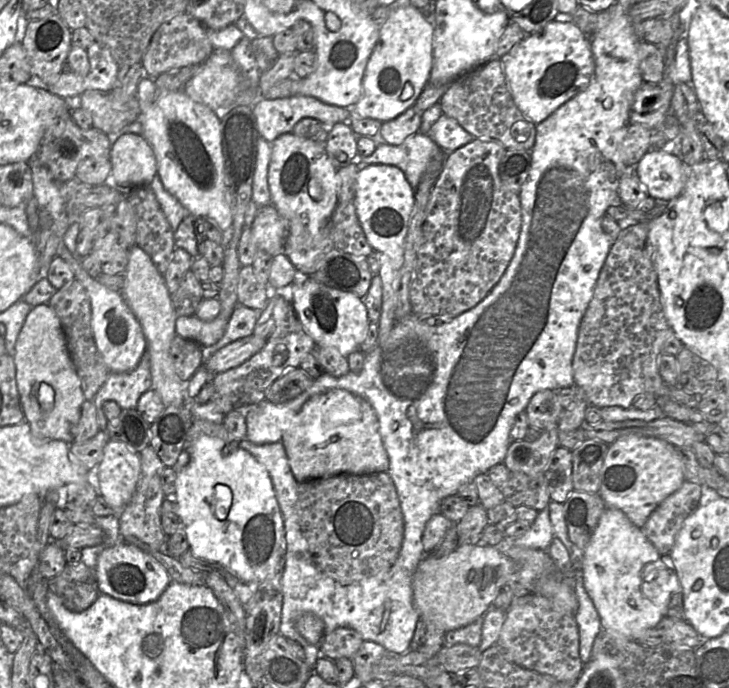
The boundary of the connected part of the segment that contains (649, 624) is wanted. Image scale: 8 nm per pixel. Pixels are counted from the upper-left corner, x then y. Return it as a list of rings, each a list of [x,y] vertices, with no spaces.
[[[606,507],[595,531],[583,550],[583,583],[601,620],[602,630],[617,632],[630,640],[636,640],[646,629],[656,628],[667,611],[671,598],[679,588],[676,572],[666,566],[655,548],[620,510]]]

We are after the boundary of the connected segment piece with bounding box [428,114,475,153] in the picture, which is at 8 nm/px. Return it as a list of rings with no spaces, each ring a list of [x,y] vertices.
[[[445,114],[432,125],[428,135],[446,153],[451,153],[475,139],[455,119]]]

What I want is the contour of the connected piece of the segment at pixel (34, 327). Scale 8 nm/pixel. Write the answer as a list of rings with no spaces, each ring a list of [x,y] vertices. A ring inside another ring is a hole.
[[[48,304],[33,307],[28,313],[15,345],[16,383],[27,422],[38,438],[73,444],[74,428],[86,400],[80,379],[71,360],[64,331],[55,311]]]

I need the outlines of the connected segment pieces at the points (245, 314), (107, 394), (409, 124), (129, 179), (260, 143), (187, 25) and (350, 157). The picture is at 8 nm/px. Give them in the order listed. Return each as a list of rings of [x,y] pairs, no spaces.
[[[237,305],[231,315],[223,337],[216,344],[205,348],[207,356],[234,341],[253,335],[261,312],[244,305]]]
[[[147,351],[133,371],[111,372],[92,400],[96,408],[99,430],[107,431],[108,420],[102,410],[105,401],[115,401],[122,410],[135,409],[140,396],[151,387],[152,376]]]
[[[407,109],[393,120],[382,122],[379,134],[390,145],[400,145],[408,136],[419,132],[424,111]]]
[[[123,133],[112,144],[111,174],[120,186],[149,186],[157,174],[155,153],[142,135]]]
[[[258,134],[252,201],[254,201],[259,208],[272,204],[271,193],[268,184],[268,172],[271,154],[272,143],[268,142]]]
[[[181,13],[162,23],[155,31],[141,64],[146,76],[156,79],[164,72],[193,64],[202,64],[213,51],[214,48],[202,28],[202,23],[188,13]]]
[[[348,123],[334,124],[324,144],[325,150],[335,168],[350,165],[358,154],[356,135]]]

